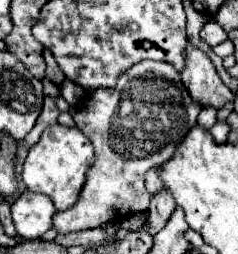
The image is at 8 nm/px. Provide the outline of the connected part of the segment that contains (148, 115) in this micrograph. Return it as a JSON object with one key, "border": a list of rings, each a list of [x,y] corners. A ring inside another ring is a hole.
{"border":[[[138,62],[110,90],[88,92],[78,104],[74,122],[90,138],[96,162],[88,170],[76,206],[56,212],[54,230],[68,234],[98,228],[108,222],[122,222],[130,214],[146,212],[150,196],[144,186],[144,174],[174,154],[186,132],[194,128],[200,110],[202,106],[186,94],[180,72],[168,62]]]}

